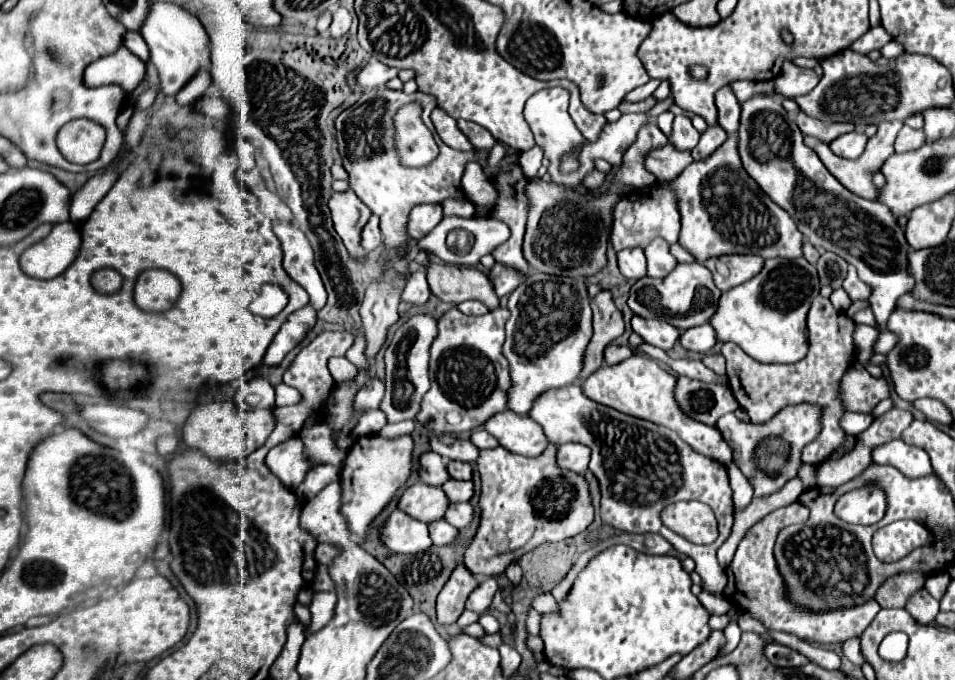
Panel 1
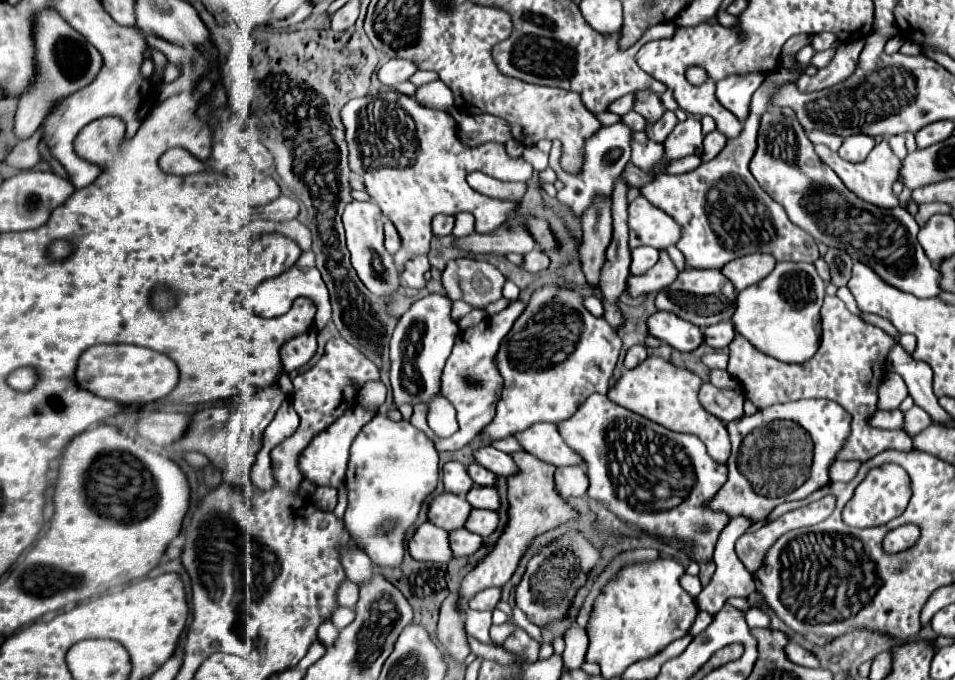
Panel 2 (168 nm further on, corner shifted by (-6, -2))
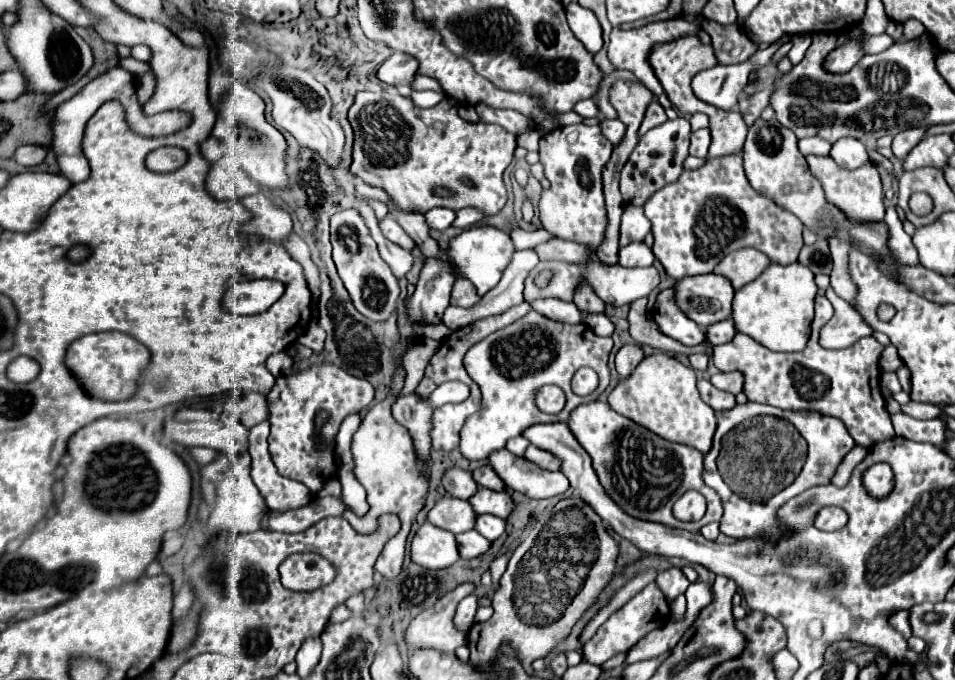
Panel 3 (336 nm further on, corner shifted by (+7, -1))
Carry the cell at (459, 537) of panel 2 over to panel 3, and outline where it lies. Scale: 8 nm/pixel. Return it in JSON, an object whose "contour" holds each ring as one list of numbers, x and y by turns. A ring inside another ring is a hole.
{"contour":[[468,531,468,533,460,533,456,535,456,543,460,545,460,557,462,559,472,559,478,557,480,553,486,553,490,547,490,541,484,539,480,533,476,531]]}

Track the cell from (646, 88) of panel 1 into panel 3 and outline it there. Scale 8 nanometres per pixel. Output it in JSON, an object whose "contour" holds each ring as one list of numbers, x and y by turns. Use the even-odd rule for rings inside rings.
{"contour":[[586,99,586,101,580,101,576,103,574,111,582,117,596,117,598,115,598,107,596,107,596,101,594,99]]}

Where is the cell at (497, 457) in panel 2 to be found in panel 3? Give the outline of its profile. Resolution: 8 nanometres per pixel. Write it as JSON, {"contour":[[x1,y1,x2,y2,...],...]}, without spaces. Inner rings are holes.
{"contour":[[500,449,488,457,488,465,496,471,496,475,506,483,506,487,520,491,532,499,556,497,568,491,568,479,556,471,544,471,526,461,524,457,516,457,506,449]]}

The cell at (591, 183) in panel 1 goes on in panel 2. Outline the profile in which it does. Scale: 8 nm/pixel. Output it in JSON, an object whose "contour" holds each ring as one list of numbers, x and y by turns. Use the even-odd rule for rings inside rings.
{"contour":[[597,202,593,210,585,212,583,222,583,238,579,246,581,270,589,286,599,286,601,268,605,264,605,250,611,242,611,214,609,202]]}

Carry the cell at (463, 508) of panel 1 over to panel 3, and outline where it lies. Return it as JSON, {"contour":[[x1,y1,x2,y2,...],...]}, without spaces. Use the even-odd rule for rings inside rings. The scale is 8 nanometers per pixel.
{"contour":[[476,515,476,531,484,535,488,541,498,539,504,533,504,519,494,515]]}

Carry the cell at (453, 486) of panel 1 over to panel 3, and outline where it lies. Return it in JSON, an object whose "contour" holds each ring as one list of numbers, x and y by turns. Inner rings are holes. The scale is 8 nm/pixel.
{"contour":[[478,487,478,491,468,499,468,503,472,505,472,509,476,513,480,513,480,515,490,513,500,519,506,519,514,507,508,493,492,491,492,489,484,489,484,487]]}

